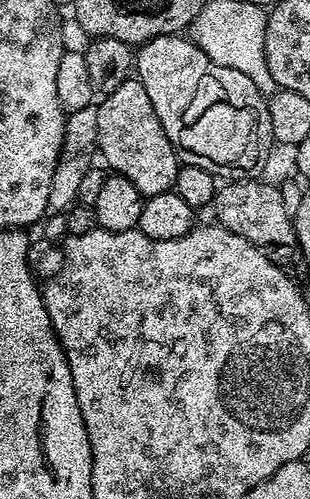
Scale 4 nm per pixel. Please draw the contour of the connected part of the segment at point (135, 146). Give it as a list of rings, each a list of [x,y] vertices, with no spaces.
[[[128,78],[124,84],[117,86],[117,90],[113,90],[113,94],[102,97],[98,101],[95,139],[97,152],[103,155],[104,162],[102,161],[102,163],[114,175],[124,176],[129,182],[133,182],[133,186],[144,198],[156,196],[162,192],[170,192],[174,189],[181,161],[157,118],[157,110],[153,110],[153,102],[149,102],[149,94],[145,94],[145,86],[141,86],[138,79]]]

